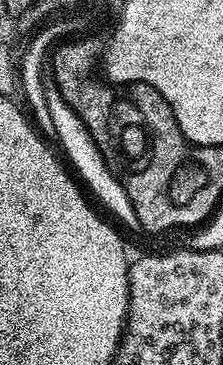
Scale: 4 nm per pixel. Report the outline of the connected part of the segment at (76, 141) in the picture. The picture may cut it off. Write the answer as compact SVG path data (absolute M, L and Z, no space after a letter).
M49 80L46 81L45 86L48 110L51 112L51 122L55 126L55 138L56 141L61 141L61 146L65 149L66 155L64 154L64 157L67 159L67 162L67 157L69 157L70 163L68 162L68 165L72 167L76 177L83 183L84 189L88 191L94 199L97 197L98 200L114 214L112 217L116 219L126 231L128 231L127 229L136 231L138 224L137 217L135 216L135 208L131 208L131 200L127 196L127 192L123 192L119 180L107 168L107 164L101 155L101 146L94 142L93 138L87 132L85 125L79 120L79 116L75 116L75 112L67 104L67 100L63 100L63 92L59 92L59 88L56 84Z

